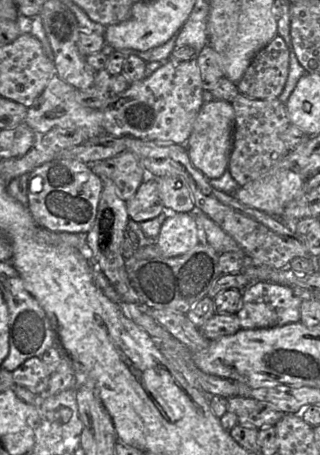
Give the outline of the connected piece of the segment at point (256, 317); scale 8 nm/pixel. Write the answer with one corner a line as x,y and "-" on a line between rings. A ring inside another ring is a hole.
258,282
248,285
242,293
241,305
236,313
241,329
281,327
300,321
302,299
294,294
293,288
273,282

